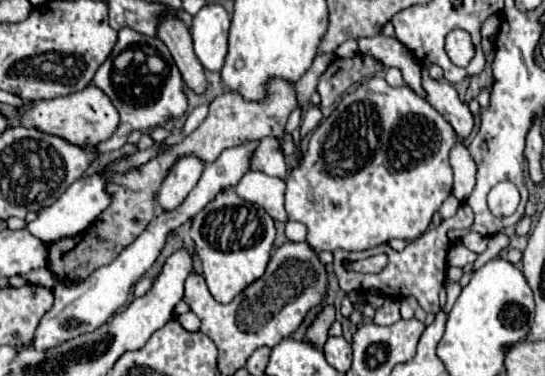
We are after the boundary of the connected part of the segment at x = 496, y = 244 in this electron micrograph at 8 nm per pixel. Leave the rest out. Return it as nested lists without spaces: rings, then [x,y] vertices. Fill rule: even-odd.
[[[499,232],[488,238],[488,247],[485,252],[478,255],[474,262],[474,270],[483,266],[486,262],[493,259],[499,254],[499,252],[505,249],[510,243],[510,239],[507,235]]]

